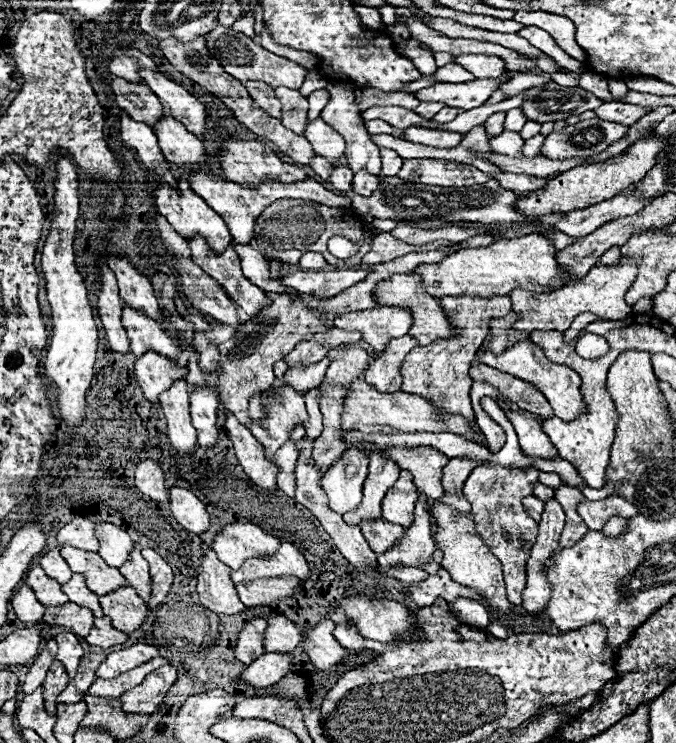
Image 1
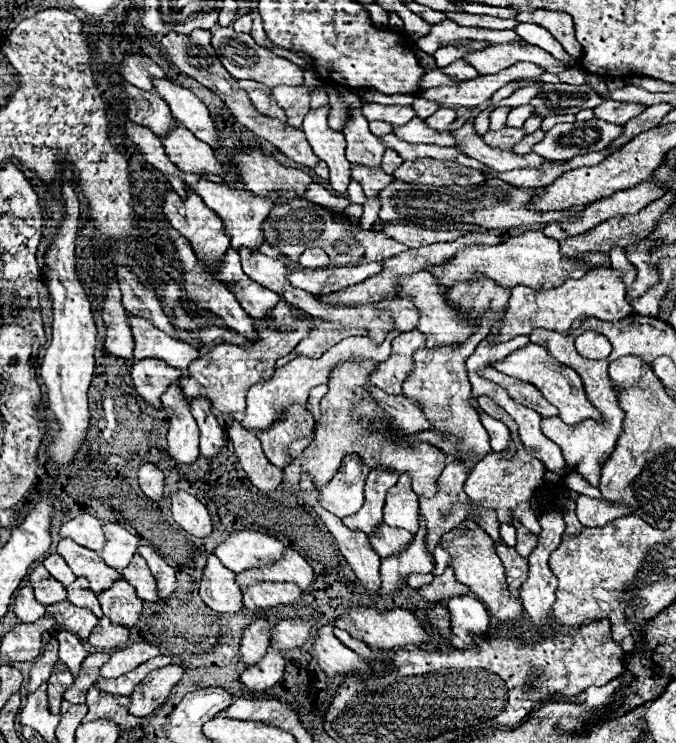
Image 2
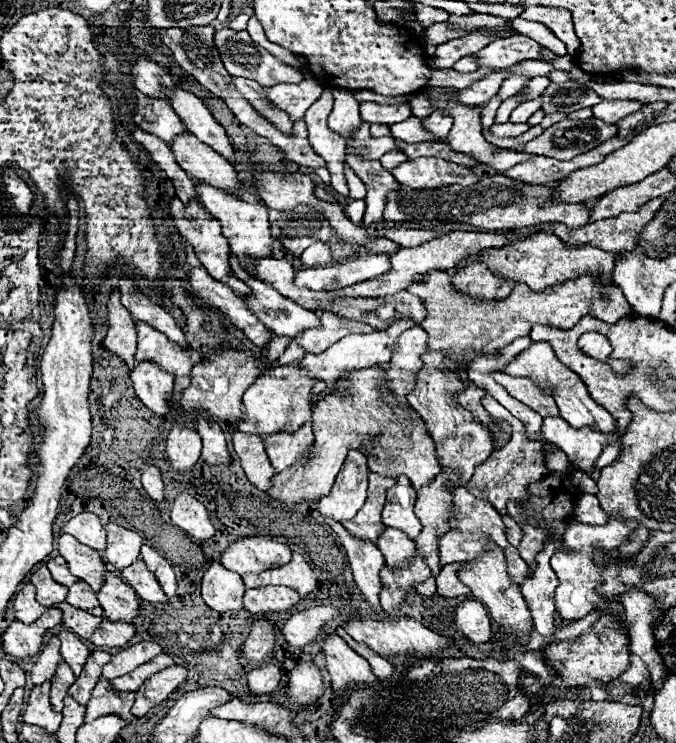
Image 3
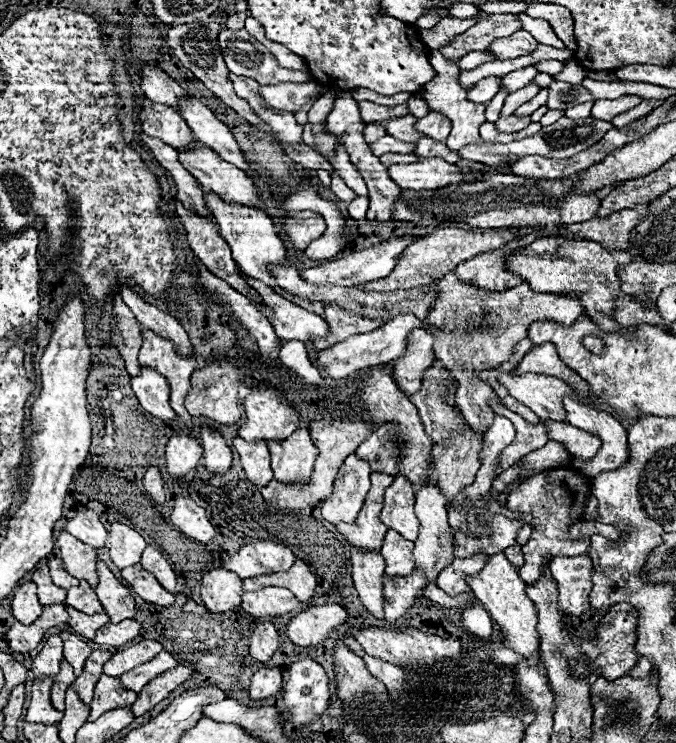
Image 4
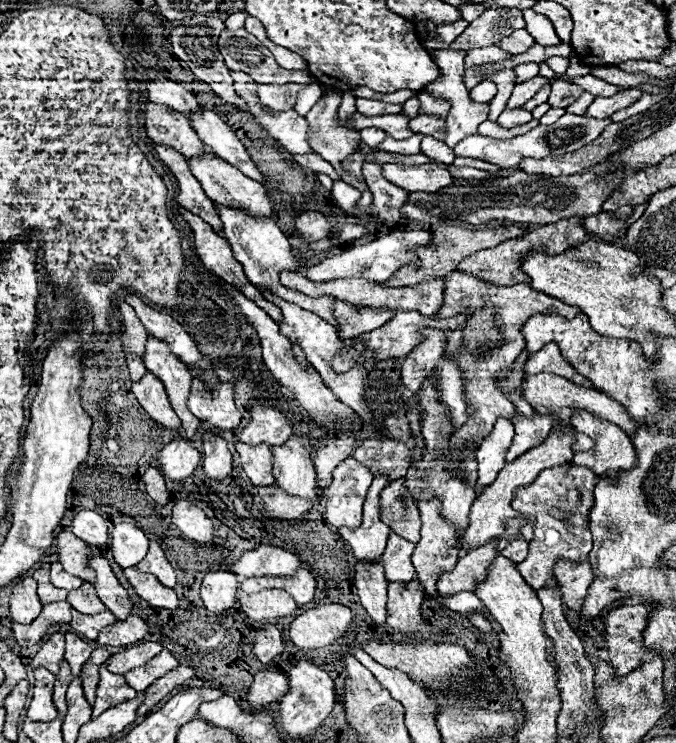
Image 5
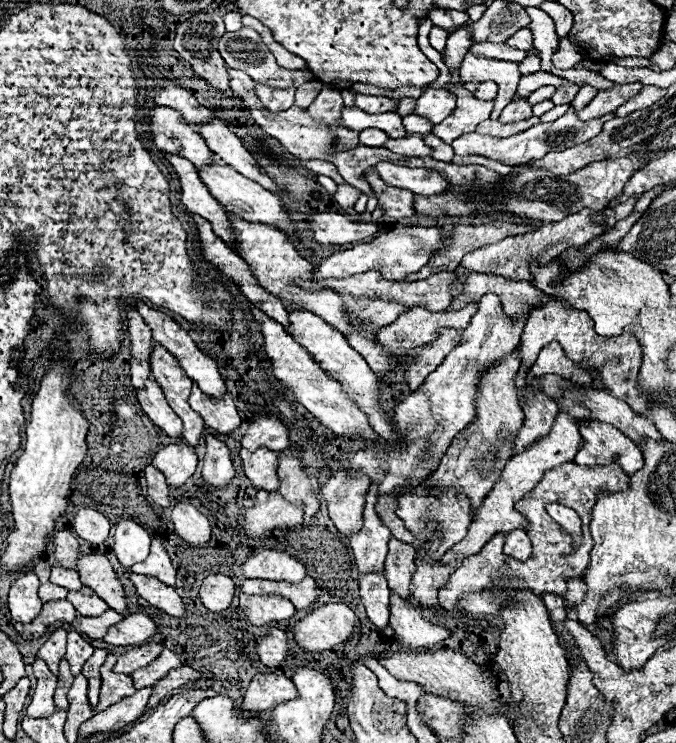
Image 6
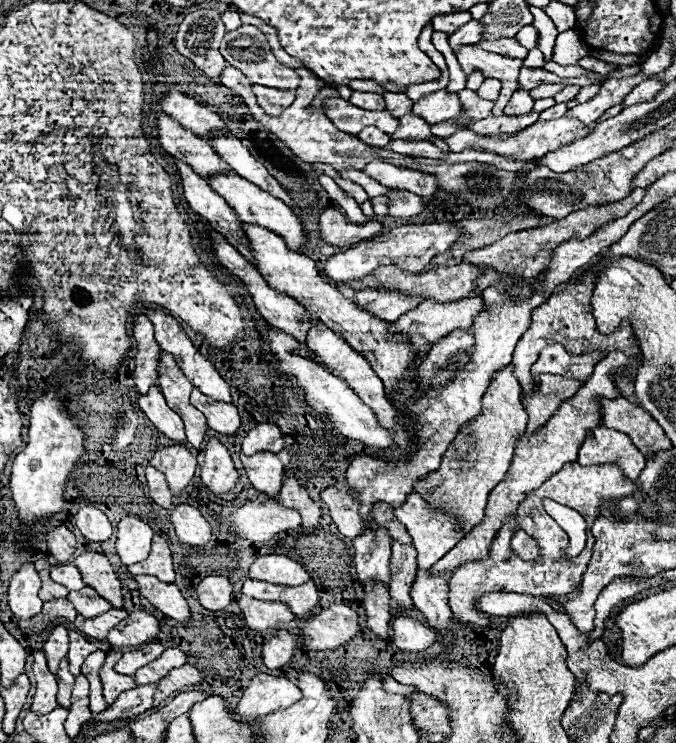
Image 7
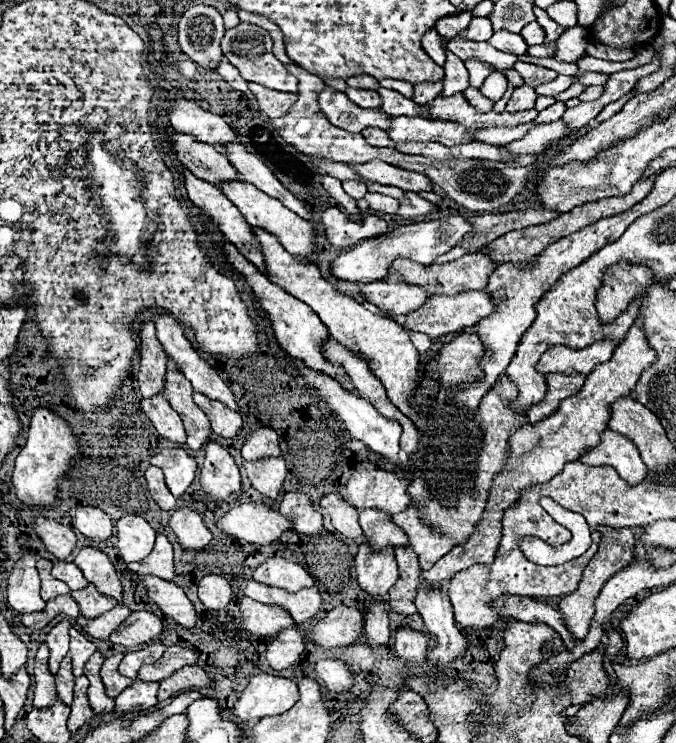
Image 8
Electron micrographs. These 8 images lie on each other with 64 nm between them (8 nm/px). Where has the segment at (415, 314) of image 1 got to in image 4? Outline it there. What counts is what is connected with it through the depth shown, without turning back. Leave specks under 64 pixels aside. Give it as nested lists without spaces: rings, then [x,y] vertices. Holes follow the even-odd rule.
[[[448,272],[440,280],[434,280],[434,284],[438,286],[438,300],[424,322],[434,326],[428,330],[436,336],[436,358],[442,360],[442,364],[458,378],[456,402],[462,416],[473,431],[484,433],[494,420],[494,410],[488,402],[494,400],[502,404],[502,400],[488,386],[488,382],[480,380],[480,374],[504,364],[512,356],[514,346],[526,338],[526,330],[532,322],[552,318],[554,322],[568,326],[584,314],[584,306],[580,306],[576,296],[570,294],[560,296],[532,292],[526,282],[502,292],[488,292],[458,280],[454,272]]]

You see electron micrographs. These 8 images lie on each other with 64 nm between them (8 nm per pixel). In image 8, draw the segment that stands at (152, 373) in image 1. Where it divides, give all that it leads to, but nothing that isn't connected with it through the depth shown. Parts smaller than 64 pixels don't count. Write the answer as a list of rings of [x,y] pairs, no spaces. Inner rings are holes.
[[[162,396],[144,398],[140,402],[140,406],[142,406],[144,414],[150,418],[150,422],[156,426],[160,436],[164,436],[170,442],[178,442],[178,444],[186,442],[186,430],[184,430],[184,424],[182,424],[178,412],[174,412]]]

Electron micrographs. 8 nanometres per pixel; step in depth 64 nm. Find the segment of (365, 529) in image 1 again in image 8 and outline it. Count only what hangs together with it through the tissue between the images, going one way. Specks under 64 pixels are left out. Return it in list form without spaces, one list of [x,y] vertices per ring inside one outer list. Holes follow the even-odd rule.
[[[396,548],[396,562],[398,562],[398,570],[400,570],[400,580],[390,588],[388,592],[388,604],[390,610],[402,616],[410,616],[416,614],[416,604],[414,604],[414,596],[420,588],[420,574],[422,568],[418,564],[418,558],[412,550],[404,548]]]

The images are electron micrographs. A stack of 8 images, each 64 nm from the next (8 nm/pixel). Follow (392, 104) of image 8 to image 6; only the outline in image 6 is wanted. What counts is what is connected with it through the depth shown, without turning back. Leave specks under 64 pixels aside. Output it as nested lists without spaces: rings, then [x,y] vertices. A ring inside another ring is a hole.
[[[400,98],[400,100],[394,100],[394,104],[396,104],[396,114],[408,116],[408,114],[414,112],[416,100],[412,100],[412,98]]]

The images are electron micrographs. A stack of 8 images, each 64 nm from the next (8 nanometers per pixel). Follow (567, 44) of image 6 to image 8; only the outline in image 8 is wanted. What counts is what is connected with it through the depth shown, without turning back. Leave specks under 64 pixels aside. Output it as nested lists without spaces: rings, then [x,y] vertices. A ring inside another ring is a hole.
[[[574,26],[568,28],[560,38],[558,38],[558,60],[578,60],[586,54],[586,44],[588,44],[588,30],[584,26]]]

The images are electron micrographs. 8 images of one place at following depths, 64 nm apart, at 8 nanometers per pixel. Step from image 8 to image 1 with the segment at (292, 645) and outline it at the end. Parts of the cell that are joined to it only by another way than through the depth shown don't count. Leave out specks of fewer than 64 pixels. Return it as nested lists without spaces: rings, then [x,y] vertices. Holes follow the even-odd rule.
[[[264,618],[250,620],[236,640],[236,658],[244,664],[252,664],[256,658],[264,654],[264,632],[268,622]]]

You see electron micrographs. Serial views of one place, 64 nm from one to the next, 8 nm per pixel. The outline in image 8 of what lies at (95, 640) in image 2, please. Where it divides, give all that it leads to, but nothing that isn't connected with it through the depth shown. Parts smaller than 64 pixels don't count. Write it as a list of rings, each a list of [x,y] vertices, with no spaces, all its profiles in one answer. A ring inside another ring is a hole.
[[[132,612],[118,630],[110,636],[110,642],[122,646],[138,646],[156,642],[162,634],[162,620],[152,612]]]

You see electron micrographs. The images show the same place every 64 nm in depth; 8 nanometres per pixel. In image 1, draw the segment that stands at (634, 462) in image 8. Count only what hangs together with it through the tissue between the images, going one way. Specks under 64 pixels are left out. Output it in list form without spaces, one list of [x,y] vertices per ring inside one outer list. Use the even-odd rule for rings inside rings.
[[[530,340],[526,342],[520,342],[512,348],[508,348],[504,354],[490,354],[486,352],[482,358],[480,358],[486,366],[492,366],[492,368],[498,368],[500,372],[506,372],[510,376],[516,376],[520,380],[526,380],[530,384],[534,384],[536,388],[540,388],[540,392],[548,398],[548,402],[552,404],[554,408],[554,414],[564,420],[564,422],[572,422],[576,420],[580,414],[586,414],[588,408],[586,408],[586,402],[582,400],[582,394],[580,394],[580,376],[576,372],[572,372],[572,368],[568,366],[562,366],[562,364],[554,364],[550,362],[542,348],[532,344]]]

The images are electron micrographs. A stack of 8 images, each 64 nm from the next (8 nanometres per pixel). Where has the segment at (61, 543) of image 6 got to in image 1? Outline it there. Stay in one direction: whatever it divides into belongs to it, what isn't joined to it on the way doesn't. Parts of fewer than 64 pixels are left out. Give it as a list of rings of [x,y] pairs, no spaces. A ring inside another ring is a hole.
[[[62,544],[60,554],[64,556],[64,560],[72,568],[72,572],[78,572],[86,578],[88,588],[96,596],[104,596],[106,592],[114,592],[120,586],[128,584],[126,578],[118,572],[118,568],[106,566],[104,560],[100,560],[100,556],[96,552],[86,552],[86,550]]]

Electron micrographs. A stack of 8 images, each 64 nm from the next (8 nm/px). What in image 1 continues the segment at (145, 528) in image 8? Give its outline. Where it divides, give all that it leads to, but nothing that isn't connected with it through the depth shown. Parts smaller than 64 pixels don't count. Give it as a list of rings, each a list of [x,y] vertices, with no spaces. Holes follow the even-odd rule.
[[[98,522],[96,536],[100,540],[98,554],[108,566],[120,568],[134,548],[134,540],[128,536],[128,532],[110,522]]]

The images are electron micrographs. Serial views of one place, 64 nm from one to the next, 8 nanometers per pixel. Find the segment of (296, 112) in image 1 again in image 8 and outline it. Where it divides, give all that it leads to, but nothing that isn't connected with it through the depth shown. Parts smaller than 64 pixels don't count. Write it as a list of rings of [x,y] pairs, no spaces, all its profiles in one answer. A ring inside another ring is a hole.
[[[248,82],[248,88],[252,90],[252,94],[258,100],[258,108],[260,112],[264,112],[268,118],[280,118],[284,114],[288,114],[288,110],[294,106],[296,102],[296,94],[288,94],[288,92],[278,92],[278,90],[270,90],[264,88],[260,84],[252,84]]]

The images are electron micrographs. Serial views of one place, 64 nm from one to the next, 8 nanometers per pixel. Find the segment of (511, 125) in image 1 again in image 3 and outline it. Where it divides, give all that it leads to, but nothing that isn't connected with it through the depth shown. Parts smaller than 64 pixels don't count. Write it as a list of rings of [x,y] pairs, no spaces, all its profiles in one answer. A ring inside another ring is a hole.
[[[542,96],[540,98],[534,98],[534,100],[528,100],[528,102],[522,102],[512,114],[510,114],[510,120],[512,122],[526,122],[536,110],[542,108]]]

